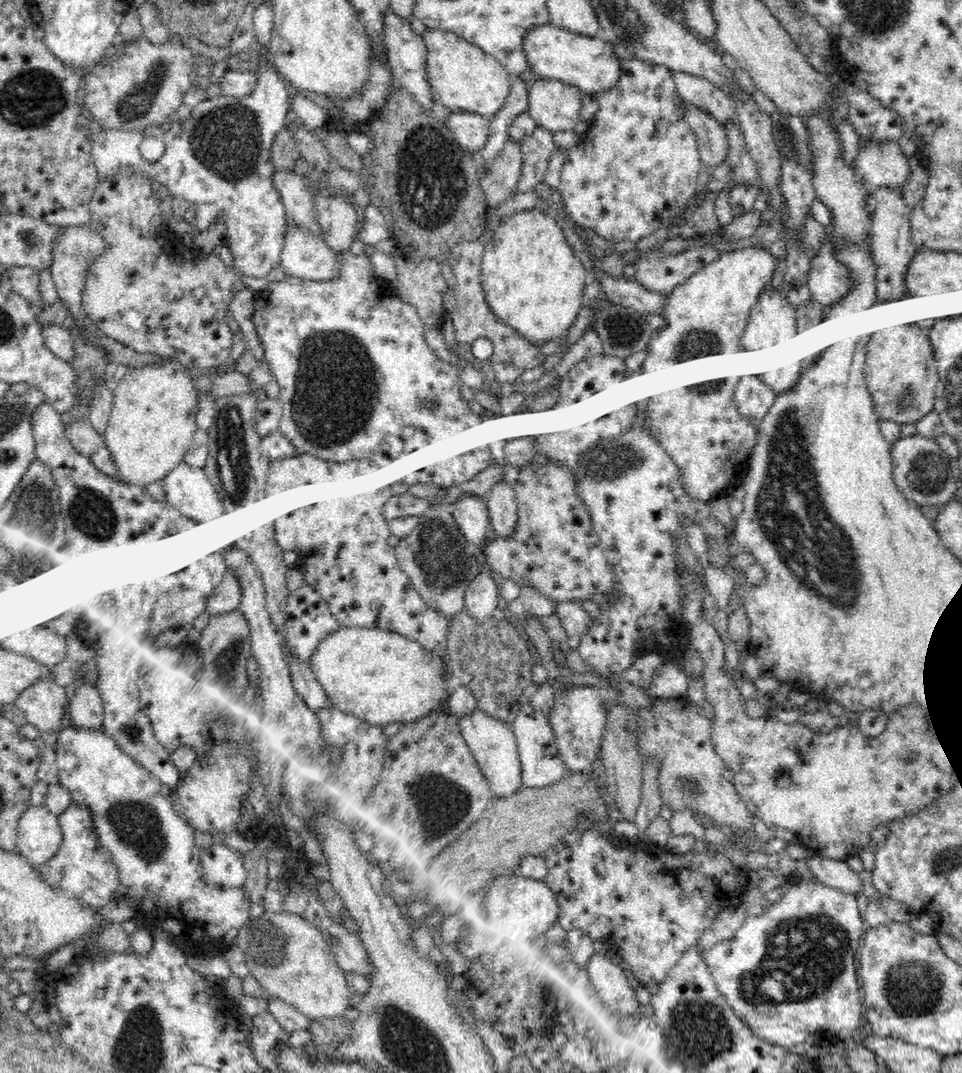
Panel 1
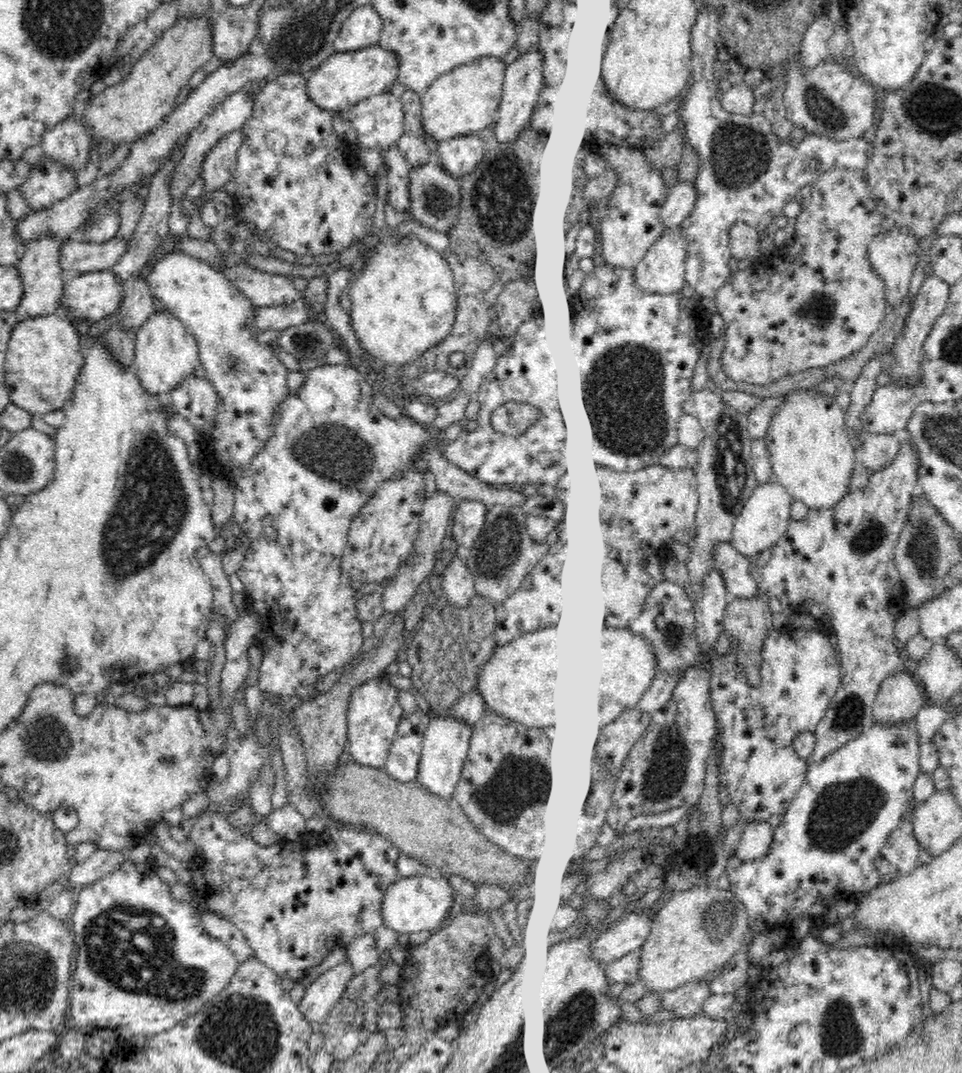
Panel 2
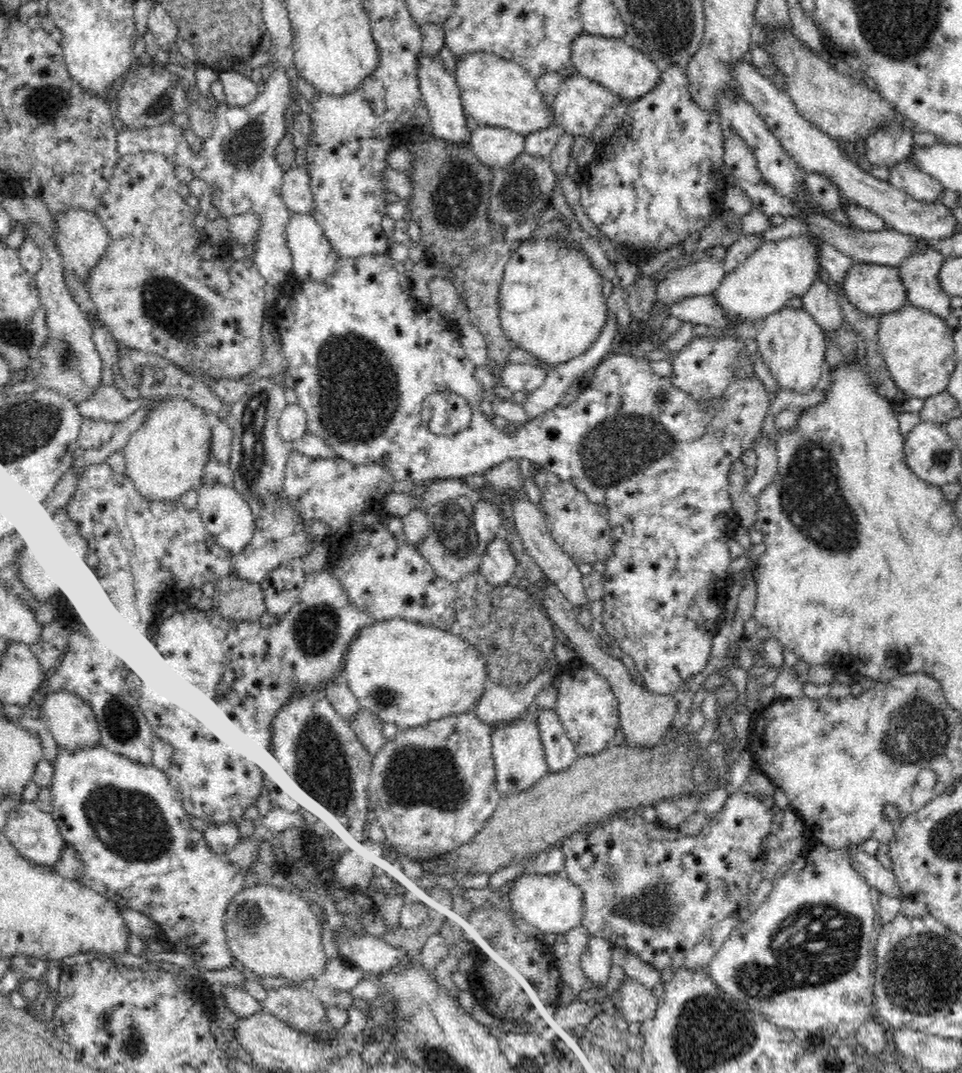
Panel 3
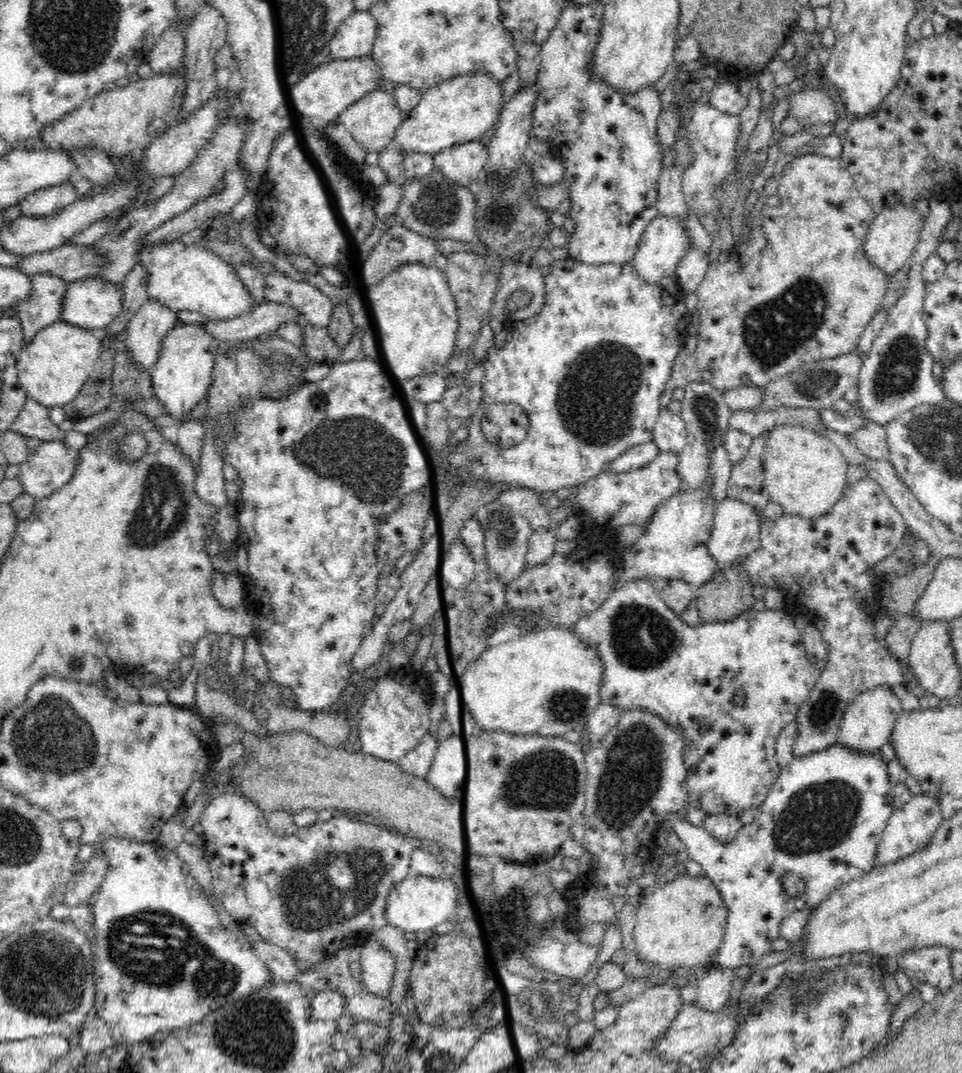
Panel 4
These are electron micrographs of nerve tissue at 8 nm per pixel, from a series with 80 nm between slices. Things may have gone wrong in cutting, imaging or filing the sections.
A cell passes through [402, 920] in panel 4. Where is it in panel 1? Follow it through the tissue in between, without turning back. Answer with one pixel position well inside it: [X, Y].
[522, 906]

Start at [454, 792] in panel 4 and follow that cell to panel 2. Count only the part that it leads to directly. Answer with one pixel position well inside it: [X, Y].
[444, 746]

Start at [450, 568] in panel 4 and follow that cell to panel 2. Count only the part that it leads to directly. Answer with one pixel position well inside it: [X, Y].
[457, 586]

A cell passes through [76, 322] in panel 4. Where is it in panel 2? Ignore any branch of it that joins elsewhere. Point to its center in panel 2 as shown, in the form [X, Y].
[93, 296]

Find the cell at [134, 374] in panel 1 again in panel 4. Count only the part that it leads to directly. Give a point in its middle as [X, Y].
[803, 473]

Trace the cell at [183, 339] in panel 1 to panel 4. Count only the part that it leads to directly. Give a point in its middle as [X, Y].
[798, 293]

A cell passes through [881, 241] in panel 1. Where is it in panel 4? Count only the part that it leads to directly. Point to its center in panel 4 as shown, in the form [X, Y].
[44, 307]

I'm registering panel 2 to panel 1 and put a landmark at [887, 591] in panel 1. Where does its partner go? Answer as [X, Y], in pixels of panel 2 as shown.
[69, 575]

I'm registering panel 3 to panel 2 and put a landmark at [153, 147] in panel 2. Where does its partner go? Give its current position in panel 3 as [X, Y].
[803, 136]

